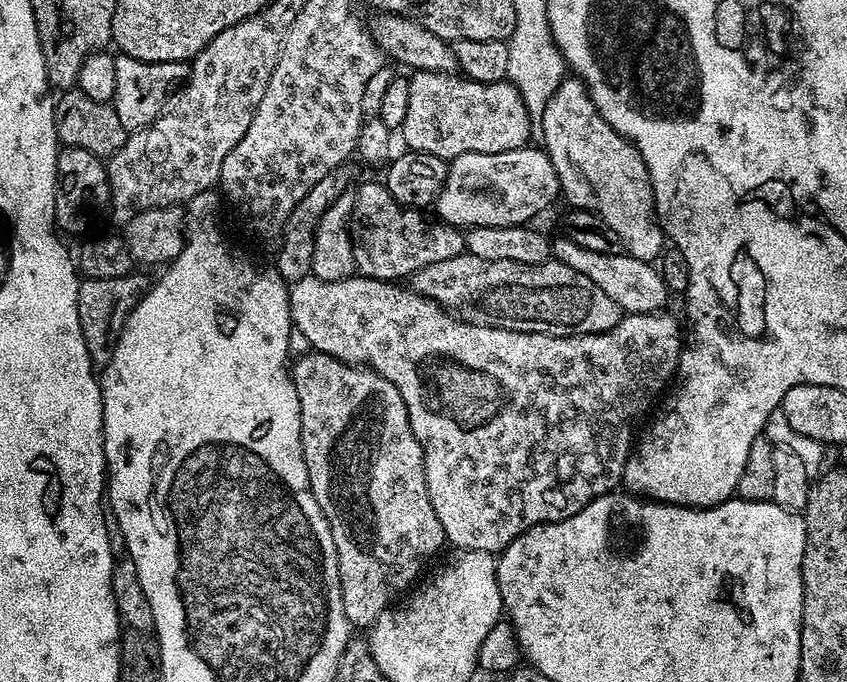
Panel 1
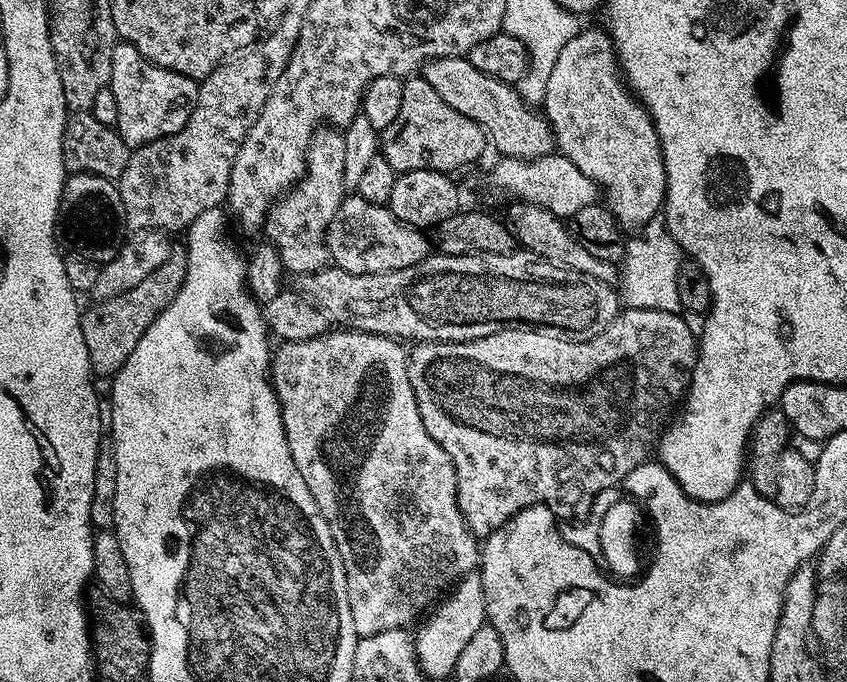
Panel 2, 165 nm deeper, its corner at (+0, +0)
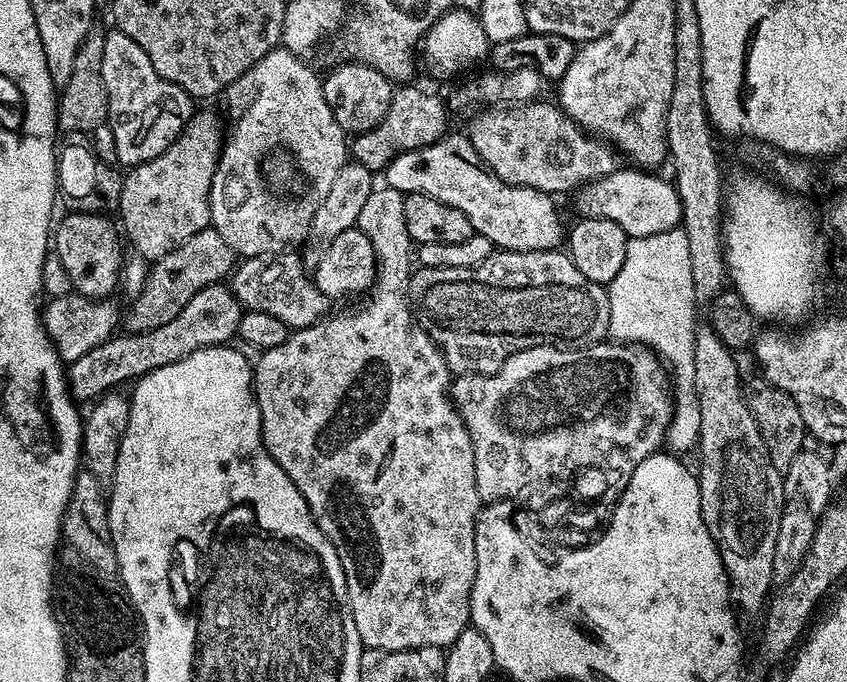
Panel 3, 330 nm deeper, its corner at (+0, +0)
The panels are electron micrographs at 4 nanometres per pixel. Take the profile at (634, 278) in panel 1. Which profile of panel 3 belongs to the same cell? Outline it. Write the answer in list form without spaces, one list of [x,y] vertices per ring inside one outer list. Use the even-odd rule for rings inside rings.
[[[445,135],[430,146],[415,148],[409,152],[398,154],[388,163],[382,176],[386,178],[387,187],[405,194],[417,192],[430,198],[438,198],[438,202],[446,202],[446,206],[454,206],[466,214],[472,223],[472,231],[477,236],[490,238],[490,242],[505,252],[550,252],[559,249],[566,240],[566,228],[560,225],[560,216],[556,213],[556,204],[551,195],[533,188],[523,188],[517,184],[507,184],[499,180],[485,165],[484,159],[474,150],[467,135]]]

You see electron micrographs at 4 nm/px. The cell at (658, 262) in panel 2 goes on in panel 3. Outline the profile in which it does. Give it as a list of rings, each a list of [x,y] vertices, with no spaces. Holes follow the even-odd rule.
[[[677,226],[662,234],[631,237],[626,246],[626,262],[622,262],[618,278],[607,285],[607,290],[610,302],[608,336],[616,342],[635,342],[652,349],[670,369],[674,407],[666,435],[667,447],[676,454],[691,448],[693,451],[700,438],[700,407],[694,386],[698,301],[694,294],[694,278],[690,275],[690,242],[686,242],[683,227]]]

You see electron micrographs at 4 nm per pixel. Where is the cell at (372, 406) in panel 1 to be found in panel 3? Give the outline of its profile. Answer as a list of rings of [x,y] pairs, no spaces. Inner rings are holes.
[[[376,186],[376,187],[373,187],[373,189],[372,189],[372,193],[371,193],[371,194],[370,194],[370,198],[366,198],[366,202],[365,202],[365,204],[364,204],[364,205],[362,205],[362,214],[358,214],[358,222],[357,222],[357,223],[356,223],[356,227],[357,227],[357,228],[360,228],[360,229],[361,229],[361,230],[362,230],[362,234],[366,234],[366,238],[368,238],[368,239],[369,239],[369,240],[370,240],[370,246],[374,246],[374,254],[375,254],[375,255],[376,255],[376,263],[377,263],[377,265],[376,265],[376,279],[375,279],[375,281],[374,281],[374,287],[373,287],[373,288],[372,288],[372,289],[371,289],[371,292],[370,292],[370,297],[371,297],[371,296],[372,296],[372,301],[370,301],[370,302],[369,302],[369,304],[368,304],[368,305],[366,305],[366,306],[365,306],[365,308],[360,308],[360,309],[358,309],[358,310],[357,310],[357,312],[348,312],[348,313],[346,313],[346,314],[345,314],[345,316],[332,316],[332,315],[329,315],[329,316],[328,316],[328,317],[327,317],[327,318],[324,318],[324,319],[321,319],[321,321],[320,321],[320,323],[319,323],[319,324],[311,324],[311,325],[310,325],[310,327],[308,327],[308,328],[297,328],[297,329],[295,329],[295,331],[293,331],[293,332],[292,332],[292,333],[291,333],[291,334],[290,334],[290,335],[289,335],[289,336],[288,336],[288,337],[287,337],[287,338],[286,338],[286,342],[282,342],[282,346],[274,346],[274,347],[273,347],[273,348],[266,348],[266,349],[263,349],[263,351],[261,351],[261,352],[260,352],[260,353],[259,353],[259,356],[260,356],[260,361],[258,361],[258,362],[257,362],[257,361],[255,361],[255,364],[254,364],[254,391],[255,391],[255,393],[256,393],[256,401],[257,401],[257,402],[258,402],[258,410],[259,410],[259,411],[260,411],[260,417],[261,417],[261,418],[262,418],[262,438],[263,438],[263,439],[264,439],[264,445],[265,445],[265,446],[266,446],[266,450],[267,450],[267,451],[268,451],[268,453],[270,453],[270,455],[271,455],[271,456],[272,456],[272,457],[273,457],[273,458],[274,458],[274,462],[278,462],[278,466],[282,466],[282,470],[286,470],[286,474],[287,474],[287,475],[288,475],[288,477],[289,477],[289,478],[290,478],[290,482],[294,482],[294,486],[298,486],[298,490],[299,490],[299,491],[300,491],[300,493],[301,493],[301,494],[302,494],[302,498],[306,498],[306,502],[307,502],[307,503],[308,503],[308,509],[309,509],[309,510],[310,510],[310,514],[311,514],[311,515],[312,515],[312,516],[313,516],[313,517],[314,517],[314,519],[315,519],[315,520],[316,520],[316,525],[317,525],[317,526],[318,526],[318,527],[319,527],[319,528],[320,528],[320,529],[321,529],[321,530],[322,530],[322,534],[326,534],[326,538],[327,538],[327,539],[328,539],[328,541],[329,541],[329,542],[330,542],[330,543],[332,543],[332,545],[333,545],[333,546],[334,546],[334,550],[335,550],[335,551],[336,551],[336,553],[337,553],[337,554],[338,554],[338,562],[339,562],[339,563],[340,563],[340,565],[341,565],[341,566],[342,566],[342,570],[343,570],[343,571],[344,571],[344,577],[345,577],[345,578],[346,578],[346,590],[347,590],[347,591],[348,591],[348,605],[349,605],[349,606],[350,606],[350,610],[351,610],[351,611],[352,611],[352,617],[353,617],[353,618],[354,618],[354,626],[355,626],[355,627],[356,627],[356,629],[357,629],[357,630],[358,630],[358,638],[359,638],[359,639],[360,639],[360,643],[361,643],[361,645],[363,645],[363,647],[364,647],[364,648],[373,648],[373,649],[374,649],[374,650],[386,650],[386,651],[387,651],[387,652],[393,652],[393,651],[394,651],[394,650],[410,650],[410,649],[411,649],[411,648],[442,648],[442,649],[447,649],[447,647],[448,647],[448,645],[449,645],[449,644],[452,644],[452,643],[454,643],[454,642],[455,642],[455,641],[456,641],[456,639],[457,639],[457,638],[458,638],[458,634],[462,634],[462,630],[466,630],[466,629],[467,629],[467,628],[469,628],[469,627],[470,627],[470,621],[471,621],[471,619],[472,619],[472,611],[471,611],[471,610],[470,610],[470,602],[471,602],[471,601],[472,601],[472,587],[473,587],[473,586],[474,586],[474,582],[475,582],[475,581],[476,581],[476,555],[475,555],[475,554],[474,554],[474,534],[475,534],[475,533],[476,533],[476,518],[477,518],[477,516],[479,516],[479,515],[480,515],[480,509],[481,509],[481,507],[482,507],[482,501],[481,501],[481,498],[480,498],[480,495],[479,495],[479,494],[478,494],[478,486],[477,486],[477,485],[476,485],[476,479],[475,479],[475,478],[474,478],[474,446],[473,446],[473,445],[472,445],[472,443],[471,443],[471,442],[470,442],[470,434],[469,434],[469,433],[468,433],[468,431],[467,431],[467,430],[466,430],[466,426],[465,426],[465,425],[464,425],[464,423],[463,423],[463,422],[462,422],[462,418],[461,418],[461,417],[460,417],[460,412],[459,412],[459,410],[458,410],[458,409],[456,409],[456,405],[455,405],[455,404],[453,404],[453,403],[452,403],[452,398],[451,398],[451,395],[450,395],[450,369],[449,369],[449,367],[448,367],[448,364],[447,364],[447,363],[446,363],[446,361],[445,361],[445,360],[444,360],[444,353],[443,353],[443,352],[441,352],[441,350],[440,350],[440,347],[438,347],[438,345],[437,345],[437,344],[436,344],[436,343],[434,343],[434,342],[433,342],[433,340],[431,340],[431,338],[429,338],[429,336],[428,336],[428,335],[427,335],[427,334],[426,334],[426,330],[422,330],[422,326],[421,326],[421,325],[420,325],[420,324],[417,324],[417,323],[416,323],[416,318],[415,318],[415,315],[414,315],[414,304],[413,304],[413,301],[412,301],[412,300],[411,300],[411,299],[410,299],[410,281],[411,281],[411,279],[412,279],[412,277],[413,277],[413,275],[414,275],[414,245],[413,245],[413,242],[412,242],[412,239],[411,239],[411,238],[410,238],[410,234],[409,234],[409,233],[408,233],[408,231],[407,231],[407,230],[406,230],[406,206],[405,206],[405,205],[404,205],[404,198],[405,198],[405,193],[403,193],[403,192],[399,192],[399,191],[398,191],[398,190],[394,190],[394,189],[393,189],[393,188],[389,188],[389,187],[387,187],[387,186],[381,186],[381,188],[380,188],[380,186]]]

